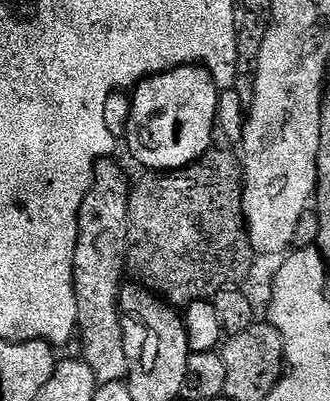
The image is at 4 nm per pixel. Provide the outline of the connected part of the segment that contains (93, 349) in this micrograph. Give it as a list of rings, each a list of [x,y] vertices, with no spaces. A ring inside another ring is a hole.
[[[104,159],[95,165],[95,178],[91,193],[81,203],[78,212],[78,243],[74,249],[74,291],[78,303],[78,340],[83,340],[82,360],[90,365],[96,382],[104,385],[110,381],[126,378],[129,359],[125,359],[125,335],[123,318],[119,311],[119,293],[123,286],[120,271],[126,264],[127,248],[130,245],[128,231],[129,199],[132,182],[127,181],[121,166],[115,159]],[[112,189],[116,197],[95,197]]]

